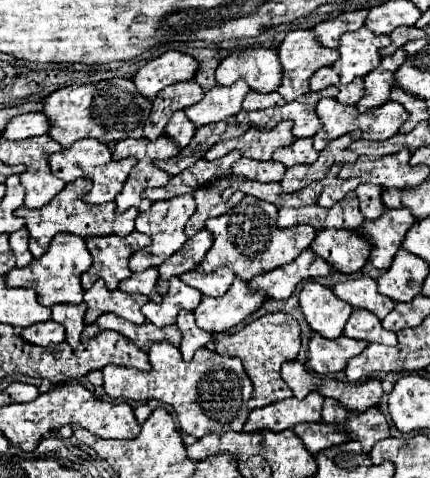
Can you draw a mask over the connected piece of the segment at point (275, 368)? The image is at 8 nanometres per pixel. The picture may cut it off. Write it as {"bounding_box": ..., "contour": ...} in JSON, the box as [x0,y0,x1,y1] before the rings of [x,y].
{"bounding_box":[216,312,300,410],"contour":[[[286,312],[264,314],[258,320],[244,326],[240,332],[230,334],[230,336],[222,336],[216,342],[216,352],[218,354],[238,356],[242,360],[244,370],[254,384],[254,392],[252,392],[252,398],[248,402],[250,410],[256,410],[256,408],[262,408],[262,406],[268,406],[272,402],[278,402],[278,400],[284,400],[284,398],[292,396],[292,390],[280,378],[280,366],[284,362],[296,360],[298,350],[300,350],[300,326]]]}

